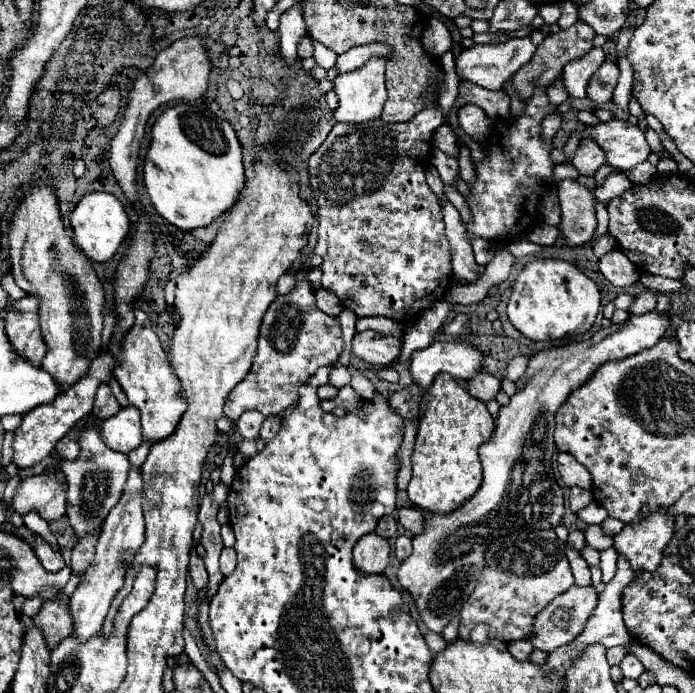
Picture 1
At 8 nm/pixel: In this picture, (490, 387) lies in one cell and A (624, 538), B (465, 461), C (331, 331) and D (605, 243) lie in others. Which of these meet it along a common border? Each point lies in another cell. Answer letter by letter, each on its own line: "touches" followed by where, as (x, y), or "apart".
A: apart
B: touches (475, 398)
C: apart
D: apart

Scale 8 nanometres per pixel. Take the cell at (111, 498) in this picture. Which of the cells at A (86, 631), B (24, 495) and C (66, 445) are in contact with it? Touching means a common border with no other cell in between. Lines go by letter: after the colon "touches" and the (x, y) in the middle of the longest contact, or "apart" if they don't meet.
A: touches (118, 499)
B: touches (66, 498)
C: touches (78, 451)

